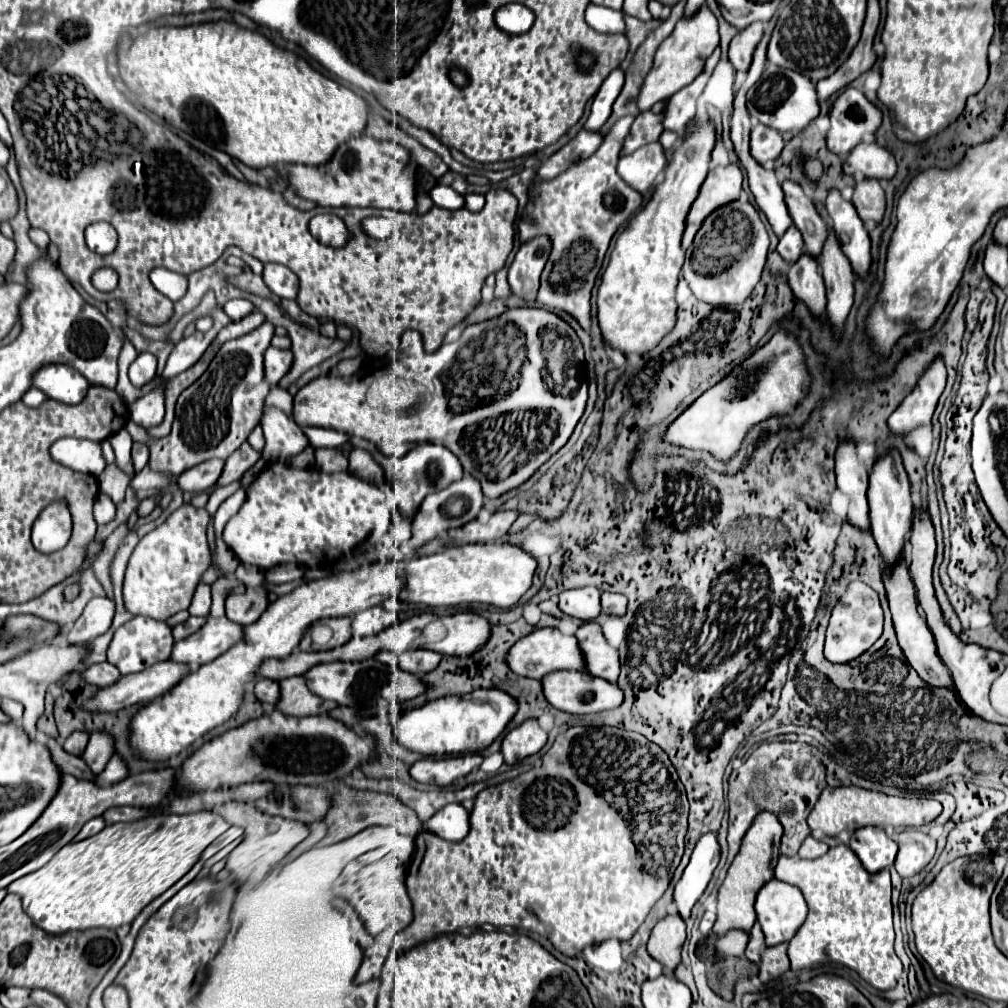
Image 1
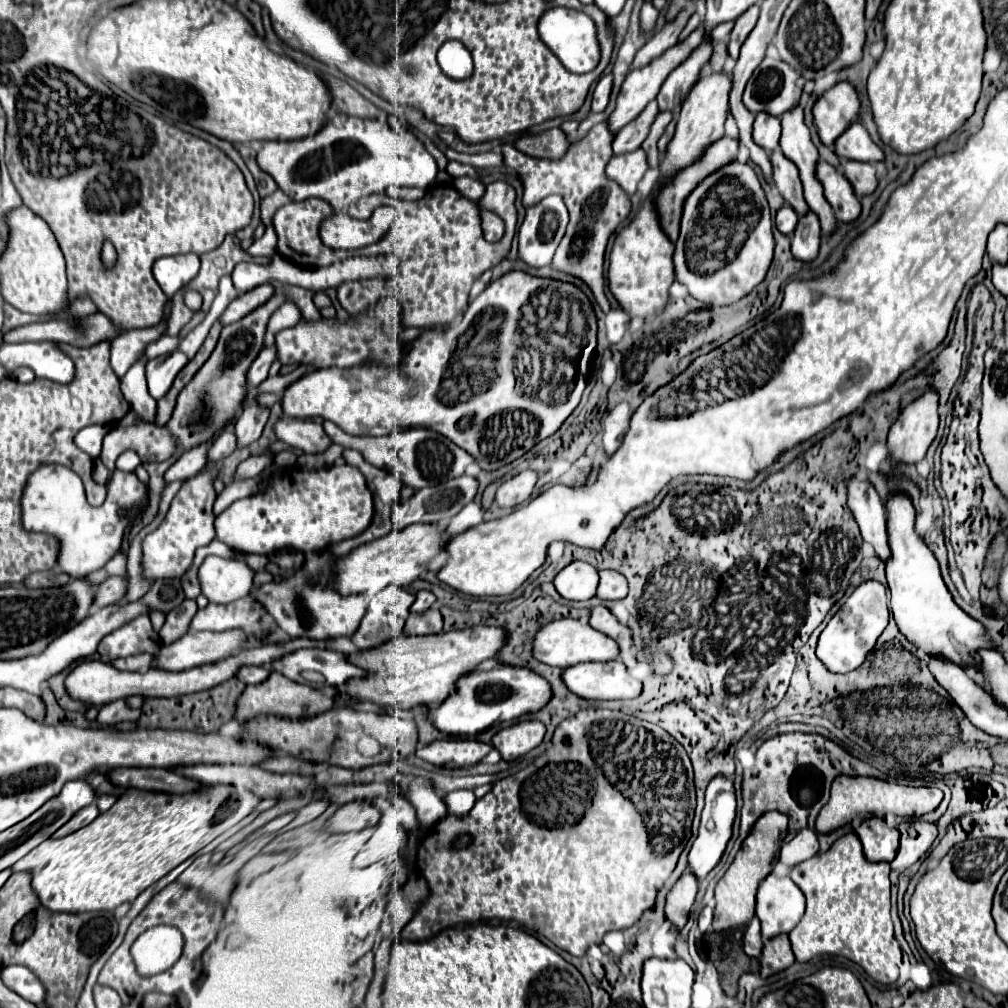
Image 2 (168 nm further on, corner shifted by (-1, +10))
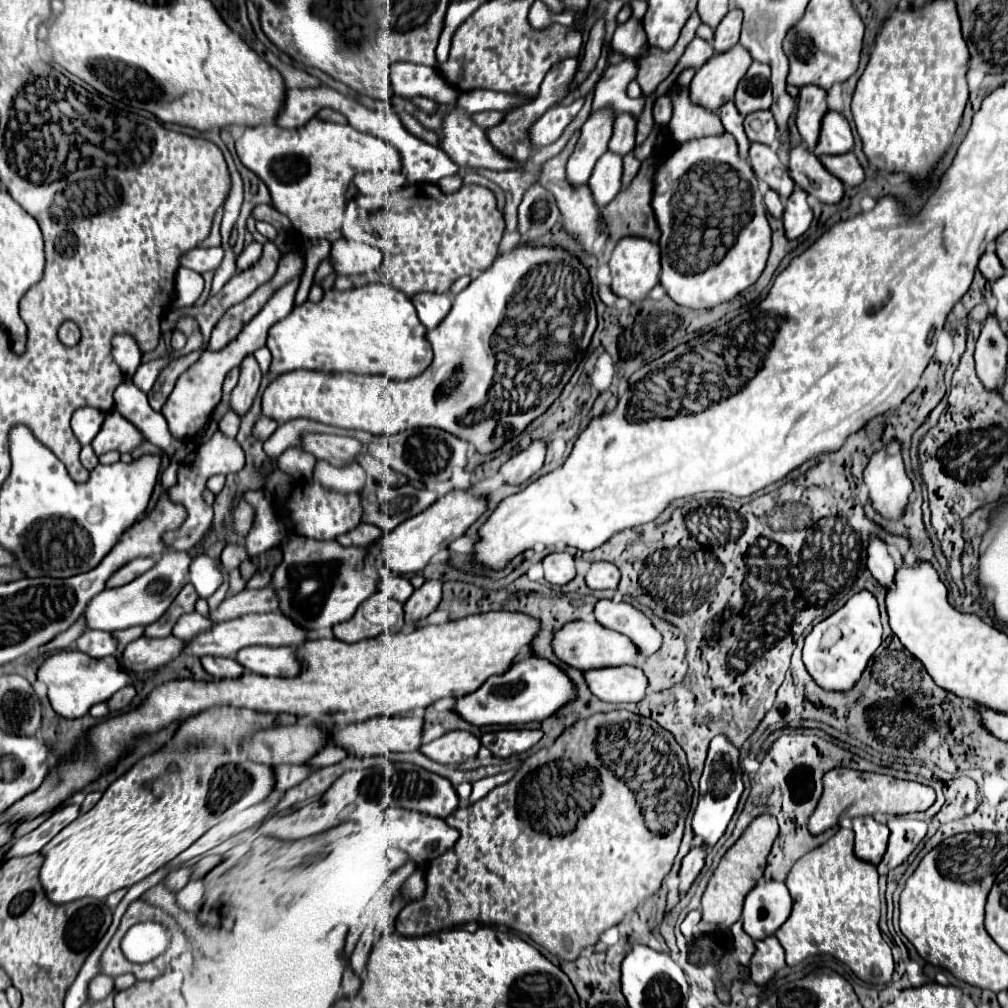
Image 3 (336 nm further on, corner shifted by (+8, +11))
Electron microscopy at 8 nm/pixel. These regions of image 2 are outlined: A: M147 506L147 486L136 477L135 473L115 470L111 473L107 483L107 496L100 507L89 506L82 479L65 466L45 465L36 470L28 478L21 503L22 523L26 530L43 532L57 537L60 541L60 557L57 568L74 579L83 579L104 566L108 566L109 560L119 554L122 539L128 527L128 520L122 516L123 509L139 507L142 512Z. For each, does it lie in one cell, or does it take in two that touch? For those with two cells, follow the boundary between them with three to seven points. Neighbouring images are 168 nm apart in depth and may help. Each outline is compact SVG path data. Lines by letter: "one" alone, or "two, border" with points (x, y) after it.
A: one

